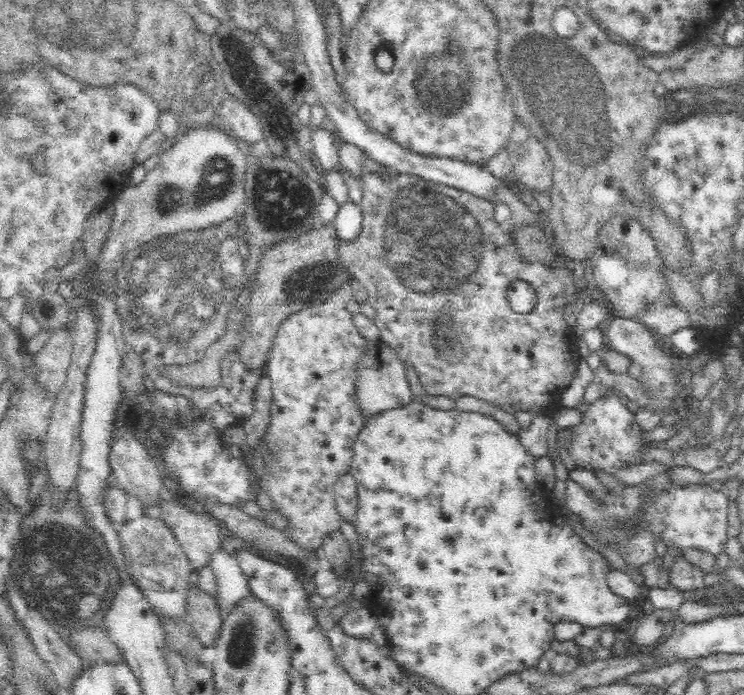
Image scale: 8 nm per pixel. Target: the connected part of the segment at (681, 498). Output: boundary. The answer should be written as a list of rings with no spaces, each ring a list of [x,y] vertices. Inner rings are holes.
[[[666,473],[655,476],[652,481],[649,481],[652,484],[652,488],[656,489],[654,496],[650,498],[650,503],[648,508],[643,512],[641,516],[642,528],[650,528],[653,534],[660,534],[662,540],[671,550],[680,550],[688,549],[690,547],[700,548],[706,552],[717,555],[719,552],[725,550],[725,544],[727,541],[726,527],[727,523],[727,506],[728,498],[726,494],[720,491],[714,491],[707,486],[700,485],[684,485],[684,486],[675,486],[668,483],[666,479]]]

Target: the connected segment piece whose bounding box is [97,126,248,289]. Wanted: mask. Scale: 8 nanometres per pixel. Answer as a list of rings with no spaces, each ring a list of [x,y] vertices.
[[[195,127],[188,129],[188,132],[180,138],[176,143],[168,143],[160,154],[160,161],[156,167],[147,172],[142,182],[138,184],[130,184],[124,188],[123,192],[116,199],[116,212],[114,212],[114,224],[112,224],[112,232],[104,244],[104,248],[97,260],[100,263],[100,277],[104,277],[104,285],[106,289],[116,288],[115,272],[122,268],[123,260],[130,251],[138,249],[138,246],[148,244],[160,236],[177,236],[183,233],[199,233],[200,231],[209,230],[211,227],[216,227],[222,224],[225,220],[235,219],[237,213],[242,210],[245,202],[245,174],[248,168],[248,158],[246,158],[237,147],[238,140],[230,137],[224,132],[223,128],[219,129],[204,129],[203,127]]]

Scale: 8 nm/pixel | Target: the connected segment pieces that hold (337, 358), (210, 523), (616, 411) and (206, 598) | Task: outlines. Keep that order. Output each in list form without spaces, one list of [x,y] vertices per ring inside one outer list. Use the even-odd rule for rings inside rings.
[[[351,279],[346,280],[338,288],[336,288],[330,295],[330,299],[321,304],[310,304],[306,308],[299,310],[292,314],[282,322],[278,332],[273,340],[273,346],[269,353],[269,360],[267,361],[266,371],[268,371],[268,378],[273,385],[273,404],[272,404],[272,421],[268,437],[266,437],[266,485],[270,492],[271,498],[276,500],[278,510],[286,516],[290,522],[287,532],[292,536],[292,539],[306,545],[306,547],[318,548],[322,546],[323,541],[329,535],[340,530],[342,526],[342,519],[338,516],[335,506],[335,484],[336,481],[346,473],[350,473],[350,465],[353,459],[353,446],[355,440],[359,436],[360,430],[365,426],[364,419],[360,417],[360,412],[356,403],[354,403],[354,366],[358,362],[358,356],[364,352],[366,348],[366,339],[363,338],[356,327],[352,323],[352,313],[346,309],[349,300],[353,298],[353,290],[351,289]]]
[[[168,502],[159,517],[186,553],[194,575],[210,565],[212,556],[220,549],[218,533],[222,522],[219,519],[203,512],[196,514],[172,502]]]
[[[608,389],[598,400],[588,404],[578,424],[566,430],[570,437],[566,440],[569,455],[574,459],[578,469],[618,476],[626,468],[647,463],[649,442],[646,441],[646,433],[642,431],[634,412],[630,412],[626,405],[622,404],[617,392],[612,389]]]
[[[197,586],[189,596],[189,620],[192,621],[194,630],[198,632],[205,643],[220,632],[223,619],[218,600],[202,592]]]

